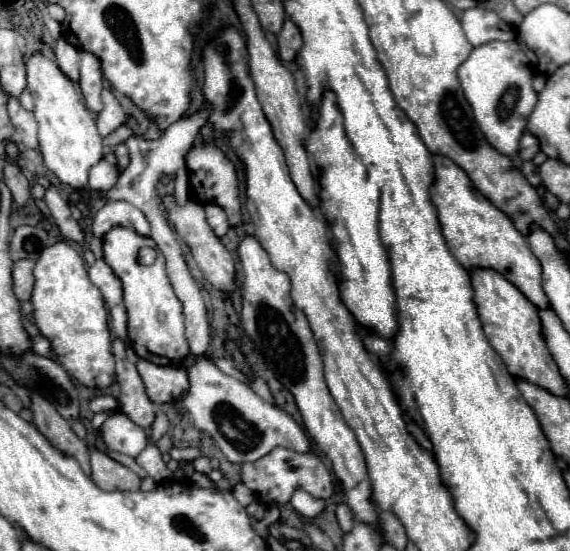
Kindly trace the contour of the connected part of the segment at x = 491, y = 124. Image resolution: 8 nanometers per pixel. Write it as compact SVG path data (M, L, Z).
M491 41L485 45L479 45L471 51L469 59L457 69L461 87L465 91L465 97L473 109L473 115L479 123L479 129L485 133L487 141L509 159L517 161L517 149L519 139L525 131L527 117L531 115L531 109L535 107L537 93L531 87L535 67L531 61L527 61L527 55L523 49L519 49L517 41Z

